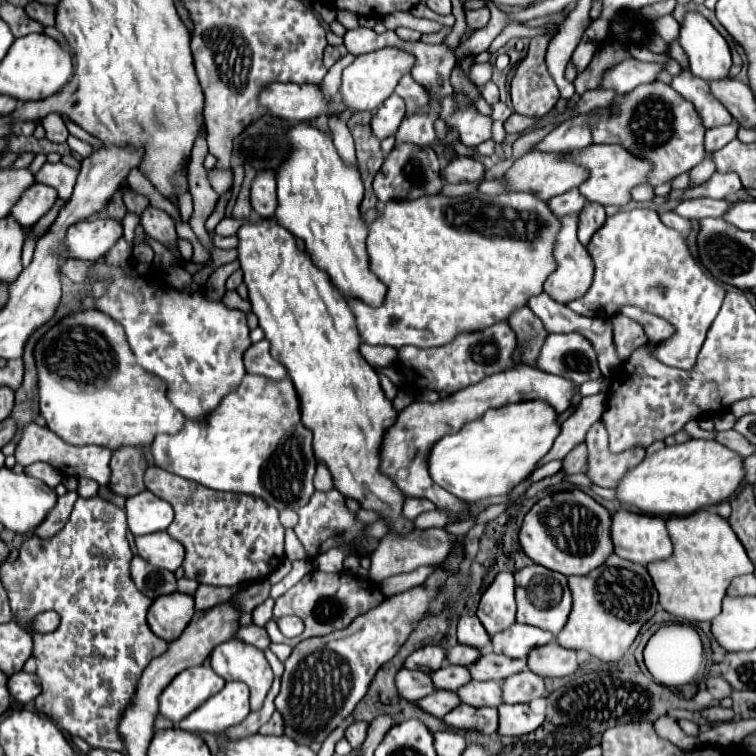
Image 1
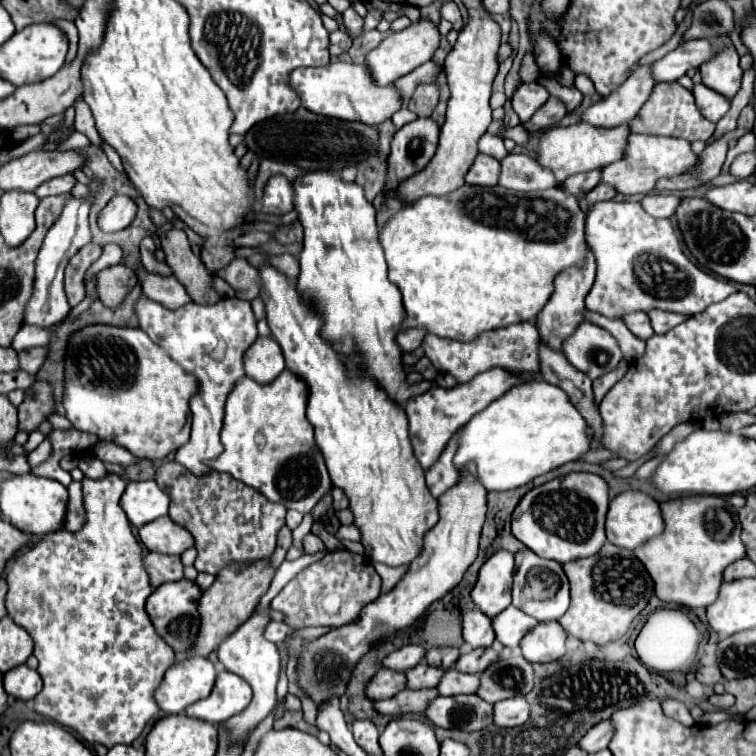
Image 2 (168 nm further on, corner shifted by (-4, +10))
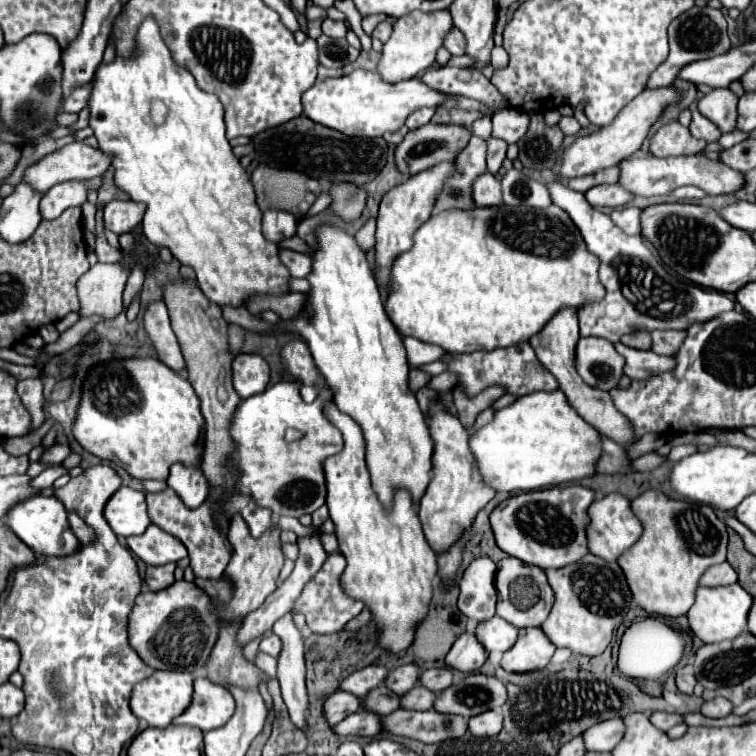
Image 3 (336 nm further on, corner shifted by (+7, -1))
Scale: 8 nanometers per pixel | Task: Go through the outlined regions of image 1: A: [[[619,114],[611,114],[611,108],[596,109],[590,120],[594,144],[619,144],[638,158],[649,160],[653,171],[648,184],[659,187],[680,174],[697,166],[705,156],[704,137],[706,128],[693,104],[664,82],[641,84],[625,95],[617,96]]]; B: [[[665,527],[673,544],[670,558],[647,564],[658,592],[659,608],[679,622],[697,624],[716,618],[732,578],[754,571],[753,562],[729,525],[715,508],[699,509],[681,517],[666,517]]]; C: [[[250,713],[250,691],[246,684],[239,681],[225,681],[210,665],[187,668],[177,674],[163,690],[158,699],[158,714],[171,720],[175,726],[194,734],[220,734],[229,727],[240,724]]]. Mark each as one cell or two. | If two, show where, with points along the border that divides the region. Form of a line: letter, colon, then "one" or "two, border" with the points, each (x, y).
A: one
B: one
C: two, border (226, 681), (216, 693), (193, 709), (176, 725)

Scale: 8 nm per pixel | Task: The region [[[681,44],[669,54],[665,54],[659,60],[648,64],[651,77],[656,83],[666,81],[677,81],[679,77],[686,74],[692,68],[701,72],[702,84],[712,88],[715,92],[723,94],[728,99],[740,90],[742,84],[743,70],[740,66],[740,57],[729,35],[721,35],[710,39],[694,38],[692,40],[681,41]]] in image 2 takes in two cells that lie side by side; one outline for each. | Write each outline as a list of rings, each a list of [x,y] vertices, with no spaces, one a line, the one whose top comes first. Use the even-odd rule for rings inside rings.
[[[721,35],[708,39],[712,44],[712,54],[699,65],[702,84],[723,94],[728,99],[740,90],[743,70],[740,66],[740,57],[729,35]]]
[[[694,38],[681,41],[681,44],[669,54],[648,64],[651,77],[656,83],[677,81],[692,68],[699,69],[699,65],[712,54],[712,44],[706,38]]]

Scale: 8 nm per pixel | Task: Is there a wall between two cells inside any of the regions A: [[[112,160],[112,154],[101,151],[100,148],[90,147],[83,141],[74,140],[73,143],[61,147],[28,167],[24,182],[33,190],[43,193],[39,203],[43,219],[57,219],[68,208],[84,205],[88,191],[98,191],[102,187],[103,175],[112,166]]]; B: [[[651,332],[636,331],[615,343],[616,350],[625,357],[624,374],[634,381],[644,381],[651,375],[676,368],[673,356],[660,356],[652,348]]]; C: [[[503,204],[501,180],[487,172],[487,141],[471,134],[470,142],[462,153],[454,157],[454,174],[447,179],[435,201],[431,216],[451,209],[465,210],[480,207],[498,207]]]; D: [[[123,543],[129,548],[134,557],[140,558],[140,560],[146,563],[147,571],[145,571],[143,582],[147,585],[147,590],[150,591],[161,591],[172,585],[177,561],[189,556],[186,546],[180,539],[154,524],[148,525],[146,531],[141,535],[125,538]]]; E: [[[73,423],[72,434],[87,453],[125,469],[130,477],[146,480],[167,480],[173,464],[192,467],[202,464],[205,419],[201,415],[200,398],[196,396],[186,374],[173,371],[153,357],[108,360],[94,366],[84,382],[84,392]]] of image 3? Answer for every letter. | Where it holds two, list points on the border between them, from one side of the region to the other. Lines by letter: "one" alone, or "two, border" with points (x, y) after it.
A: two, border (102, 176), (75, 178), (59, 182), (43, 193)
B: two, border (621, 342), (634, 348), (650, 350)
C: two, border (486, 172), (481, 174), (472, 184), (473, 202), (477, 205)
D: two, border (176, 562), (161, 564), (147, 566)
E: one

